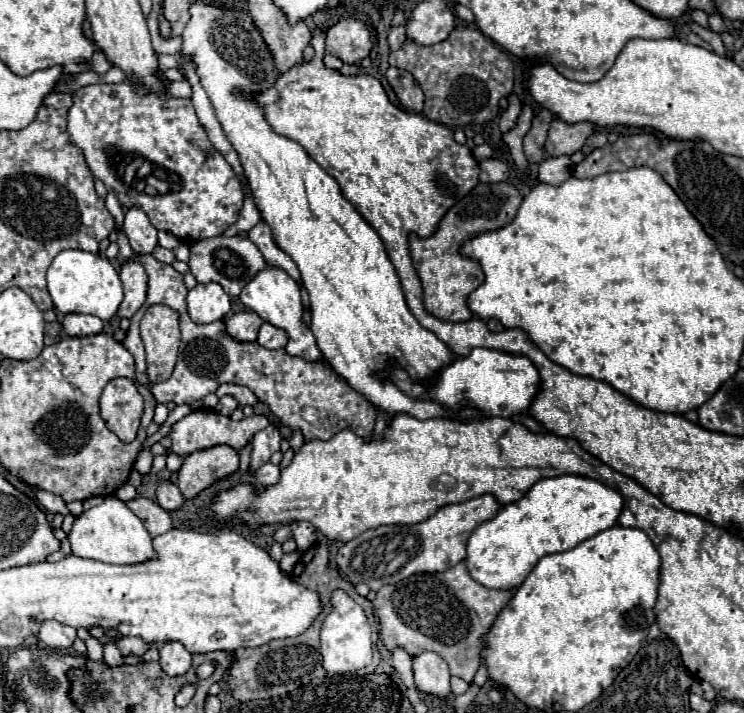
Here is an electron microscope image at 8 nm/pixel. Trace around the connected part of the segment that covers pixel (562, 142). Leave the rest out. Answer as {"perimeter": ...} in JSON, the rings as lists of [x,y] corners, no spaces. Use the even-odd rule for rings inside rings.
{"perimeter":[[[557,117],[553,119],[549,127],[549,135],[545,141],[545,151],[551,157],[561,157],[561,155],[573,155],[583,147],[587,137],[593,135],[593,125],[591,123],[575,123],[567,125],[565,121],[559,121]]]}

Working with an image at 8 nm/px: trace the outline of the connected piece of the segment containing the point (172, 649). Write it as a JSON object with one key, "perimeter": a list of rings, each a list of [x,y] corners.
{"perimeter":[[[171,641],[171,643],[165,643],[161,649],[159,649],[159,663],[163,667],[163,671],[171,677],[175,675],[183,675],[189,667],[191,667],[191,653],[177,641]]]}

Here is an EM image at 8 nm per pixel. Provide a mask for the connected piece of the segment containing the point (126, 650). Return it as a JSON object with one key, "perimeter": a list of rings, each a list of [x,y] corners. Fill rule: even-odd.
{"perimeter":[[[123,637],[117,641],[117,649],[121,651],[123,657],[127,657],[127,655],[141,657],[149,649],[149,645],[145,641],[139,641],[139,637]]]}

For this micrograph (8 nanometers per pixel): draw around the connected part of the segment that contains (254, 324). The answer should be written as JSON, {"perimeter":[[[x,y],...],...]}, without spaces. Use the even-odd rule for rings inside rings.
{"perimeter":[[[243,311],[225,319],[227,333],[237,341],[255,341],[259,327],[265,323],[255,311]]]}

